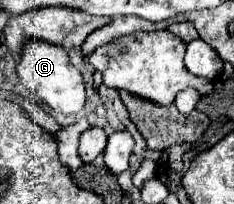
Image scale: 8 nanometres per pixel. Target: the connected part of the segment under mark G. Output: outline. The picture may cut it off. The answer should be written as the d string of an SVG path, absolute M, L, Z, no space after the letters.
M29 41L17 61L17 77L19 81L35 91L51 109L57 113L79 113L85 105L85 87L81 73L71 65L69 55L59 45L49 45L45 41Z

